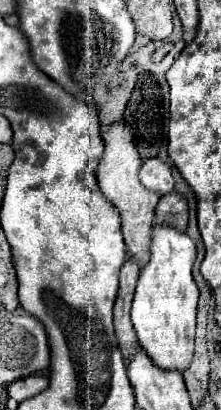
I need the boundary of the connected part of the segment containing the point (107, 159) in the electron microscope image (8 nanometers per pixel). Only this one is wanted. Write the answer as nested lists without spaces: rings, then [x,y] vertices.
[[[116,122],[104,134],[104,146],[106,146],[106,150],[100,160],[100,168],[98,168],[100,190],[120,212],[126,248],[128,248],[130,256],[134,256],[134,260],[138,260],[138,268],[142,268],[142,264],[146,264],[146,260],[150,260],[150,230],[154,226],[154,208],[156,208],[160,196],[156,196],[148,188],[142,188],[142,182],[138,180],[138,170],[142,166],[142,160],[138,156],[138,148],[134,144],[130,126],[126,126],[124,122]]]

